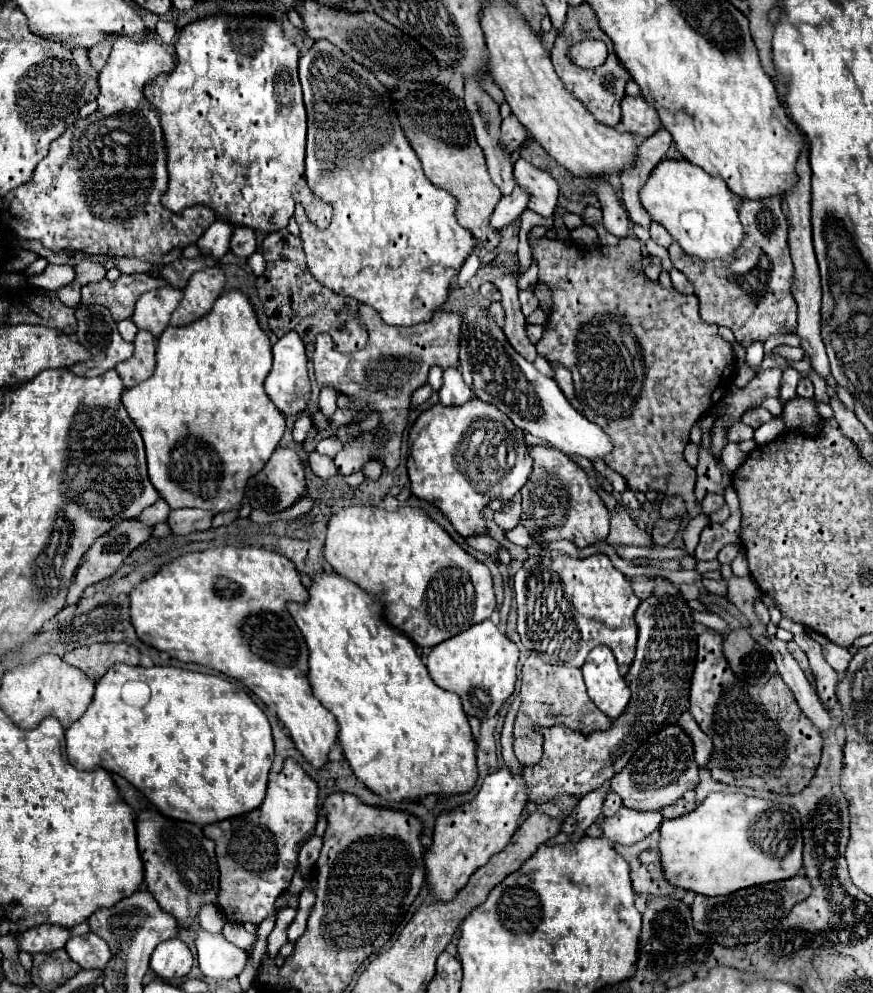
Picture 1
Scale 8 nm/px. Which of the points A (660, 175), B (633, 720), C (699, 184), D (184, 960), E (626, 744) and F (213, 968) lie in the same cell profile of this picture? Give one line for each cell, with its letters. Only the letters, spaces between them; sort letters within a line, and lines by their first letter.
A C
B E
D
F

